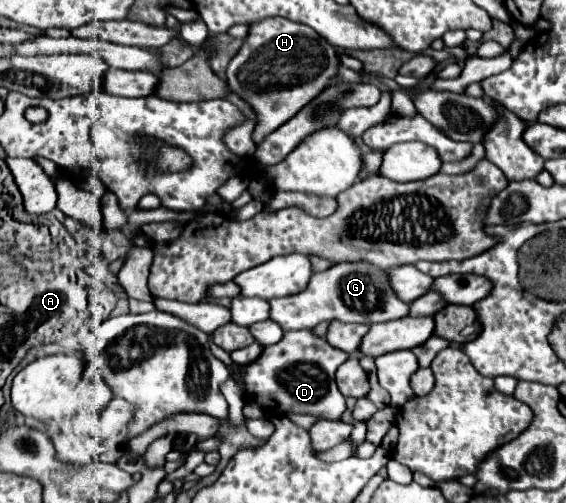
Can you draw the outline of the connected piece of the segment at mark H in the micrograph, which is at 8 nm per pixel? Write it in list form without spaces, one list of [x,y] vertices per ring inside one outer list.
[[[282,16],[250,22],[240,50],[228,62],[226,84],[230,92],[246,100],[256,114],[254,144],[258,146],[270,132],[288,122],[306,102],[316,98],[336,76],[336,66],[338,56],[334,46],[330,46],[330,42],[310,26],[290,22]]]

